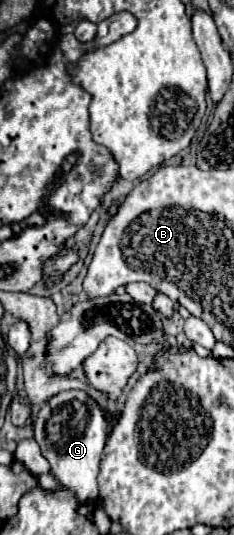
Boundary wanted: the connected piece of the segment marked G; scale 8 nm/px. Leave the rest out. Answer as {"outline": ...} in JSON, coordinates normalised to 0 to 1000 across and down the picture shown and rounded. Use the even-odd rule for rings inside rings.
{"outline":[[[346,729],[252,733],[150,770],[141,781],[141,819],[175,837],[175,849],[218,867],[218,886],[252,908],[303,916],[346,938],[406,935],[415,920],[415,886],[440,834],[466,815],[466,789],[423,766],[415,751],[389,748]]]}

